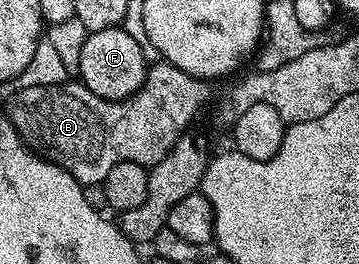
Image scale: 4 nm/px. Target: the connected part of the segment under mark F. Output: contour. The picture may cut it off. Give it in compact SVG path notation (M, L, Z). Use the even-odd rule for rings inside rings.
M119 26L91 32L87 35L86 41L80 49L77 73L80 77L80 83L88 90L92 90L92 94L105 100L127 100L133 92L140 90L146 77L147 49L141 39L138 41L132 33L125 32L124 29L125 27Z

